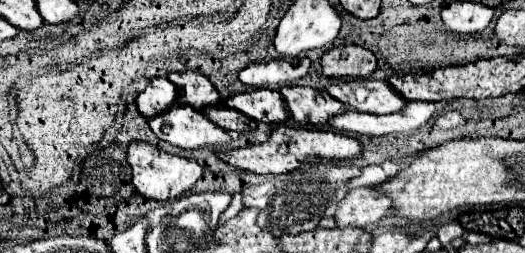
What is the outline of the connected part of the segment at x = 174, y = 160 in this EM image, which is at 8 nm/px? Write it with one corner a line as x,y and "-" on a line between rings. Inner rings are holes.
137,141
137,143
129,145
127,161
129,161
131,169
133,169
133,185
135,185
135,189
143,197
155,199
155,201
173,201
173,199
181,197
203,175
201,165
197,165
195,161
183,159
183,157
177,157
177,155
169,155
165,151
155,149
153,145
149,145
145,141

